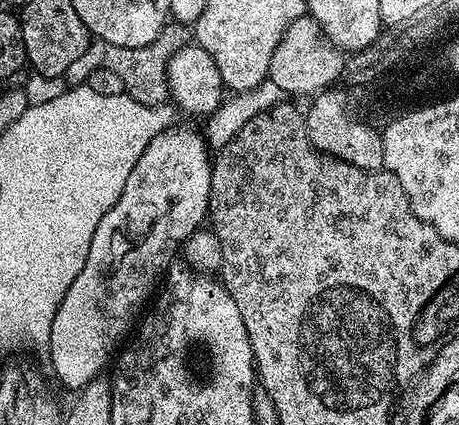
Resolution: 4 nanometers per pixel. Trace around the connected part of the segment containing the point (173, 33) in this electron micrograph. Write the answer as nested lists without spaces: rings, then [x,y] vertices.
[[[168,21],[167,25],[153,40],[153,44],[145,44],[141,48],[121,48],[121,44],[109,44],[108,42],[92,41],[90,46],[69,64],[65,75],[65,82],[68,87],[81,86],[87,83],[89,76],[97,72],[97,68],[110,68],[117,72],[121,80],[125,80],[125,92],[137,104],[149,104],[150,106],[161,106],[168,101],[167,93],[167,69],[169,60],[173,60],[173,52],[177,52],[182,46],[192,41],[193,30],[181,22]]]

